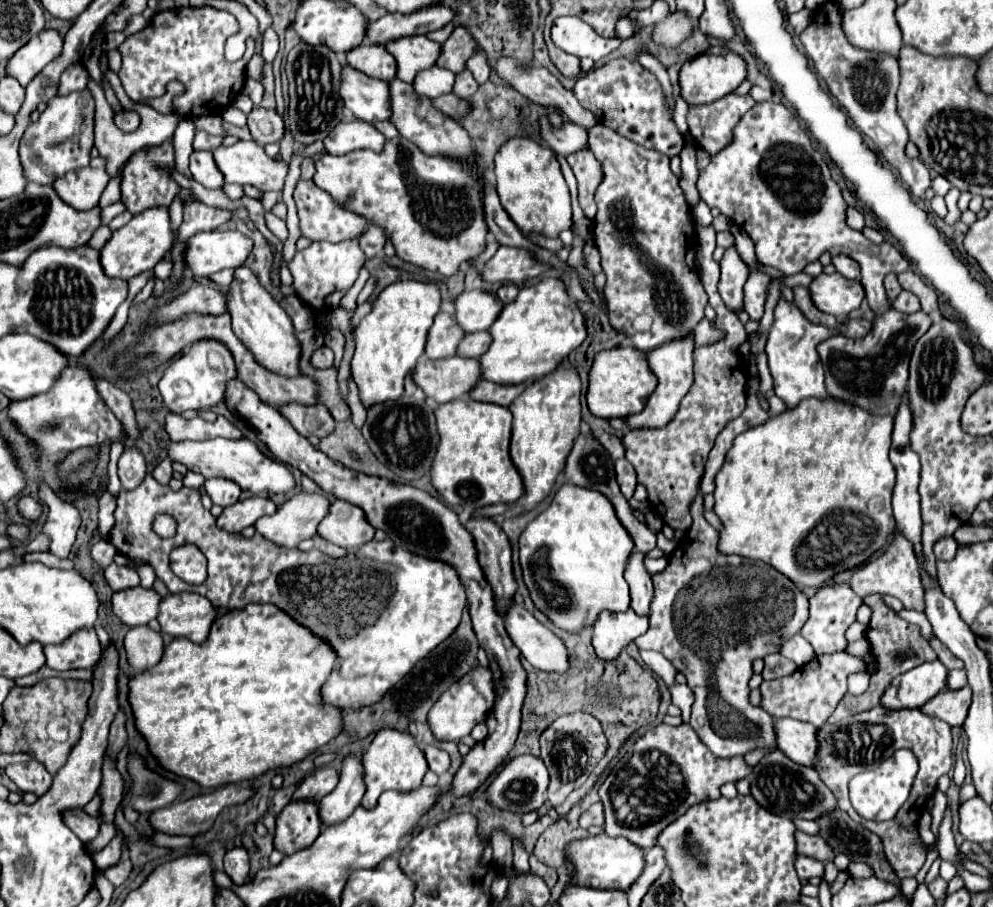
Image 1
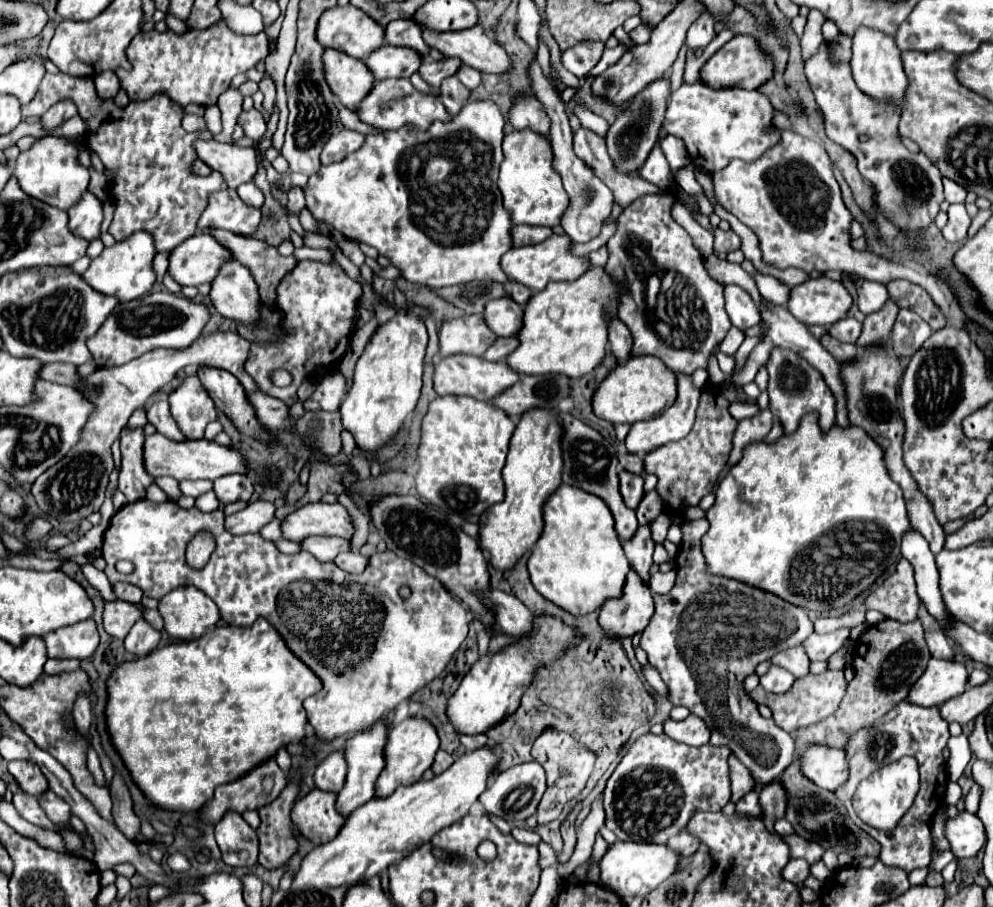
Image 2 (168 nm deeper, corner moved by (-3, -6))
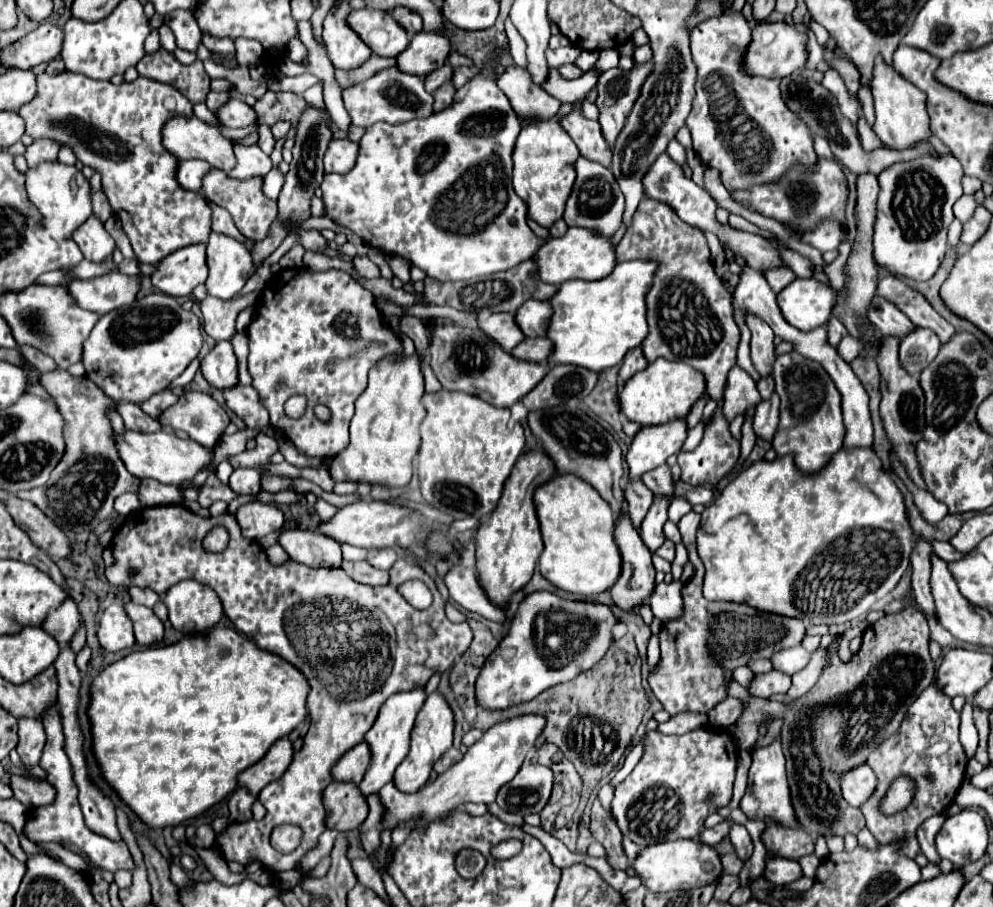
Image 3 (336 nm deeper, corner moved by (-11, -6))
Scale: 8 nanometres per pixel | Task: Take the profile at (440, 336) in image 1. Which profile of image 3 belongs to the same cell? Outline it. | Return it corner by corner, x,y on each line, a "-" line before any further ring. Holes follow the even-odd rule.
491,314
489,318
479,320
477,324
479,324
479,330
483,330
483,334
499,342
499,346
503,346
503,350
507,352
525,338
519,326
515,324
513,314

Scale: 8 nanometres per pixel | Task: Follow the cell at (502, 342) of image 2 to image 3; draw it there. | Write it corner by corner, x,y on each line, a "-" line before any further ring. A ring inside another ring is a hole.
525,338
511,350
511,354
519,360
531,360
531,362
545,362
551,352
551,342
547,338

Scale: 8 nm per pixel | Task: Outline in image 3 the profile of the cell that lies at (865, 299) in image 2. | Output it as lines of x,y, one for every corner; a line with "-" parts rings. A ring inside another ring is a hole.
879,294
871,300
867,318
875,324
877,330
881,330
883,336
903,338
913,330
911,320
897,306
891,306
891,302
887,302
887,298
879,298

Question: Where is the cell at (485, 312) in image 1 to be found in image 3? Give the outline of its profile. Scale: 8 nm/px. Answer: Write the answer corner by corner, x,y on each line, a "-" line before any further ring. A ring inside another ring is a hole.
531,300
525,302
517,312
515,312
515,322
519,322
519,328
523,334
529,338
533,336
545,336
547,324
551,320
551,304
541,302
541,300

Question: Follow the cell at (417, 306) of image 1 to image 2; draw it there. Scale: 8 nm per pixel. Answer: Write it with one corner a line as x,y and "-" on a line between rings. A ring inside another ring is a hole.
397,314
393,320
383,324
367,344
355,366
353,386
339,408
343,428
353,434
355,446
361,452
383,448
391,438
395,438
405,418
415,410
421,392
425,348
425,324
421,318
409,314

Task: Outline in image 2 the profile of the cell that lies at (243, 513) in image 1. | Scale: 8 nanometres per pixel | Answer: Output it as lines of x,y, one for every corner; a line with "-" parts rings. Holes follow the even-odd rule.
257,500
249,504
245,510
227,516
225,528
231,534
255,534
273,518
275,518
275,506
267,500

